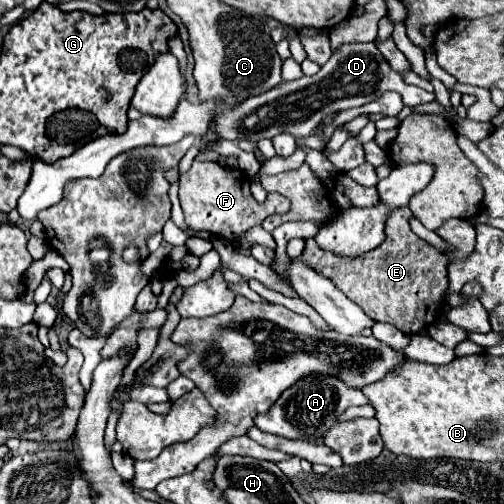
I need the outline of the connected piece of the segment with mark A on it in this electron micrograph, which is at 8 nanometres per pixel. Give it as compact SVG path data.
M309 374L303 380L297 380L291 388L287 388L265 414L257 414L255 426L259 426L263 432L277 434L283 438L313 440L313 438L323 438L323 434L337 422L337 418L349 406L365 404L369 404L369 400L367 396L363 396L361 388L353 388L335 376L311 376Z

